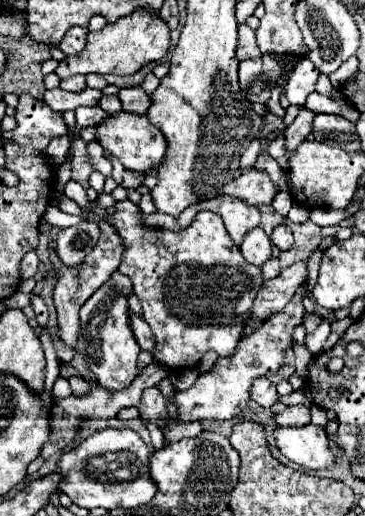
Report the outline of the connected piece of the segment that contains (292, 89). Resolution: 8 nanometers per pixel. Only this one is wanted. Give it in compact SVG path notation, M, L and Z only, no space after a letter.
M302 57L294 67L294 71L290 73L286 85L286 99L290 103L304 103L306 97L314 91L318 75L320 71L316 71L316 65L308 57Z

